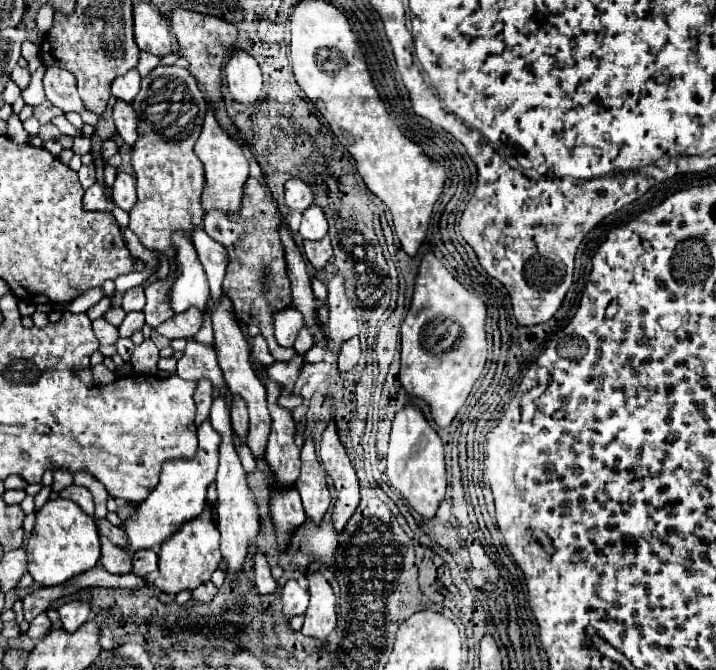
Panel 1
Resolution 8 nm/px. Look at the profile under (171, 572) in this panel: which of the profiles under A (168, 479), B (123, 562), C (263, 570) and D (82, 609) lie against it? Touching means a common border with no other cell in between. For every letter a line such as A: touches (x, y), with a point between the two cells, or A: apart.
A: touches (182, 524)
B: apart
C: apart
D: apart

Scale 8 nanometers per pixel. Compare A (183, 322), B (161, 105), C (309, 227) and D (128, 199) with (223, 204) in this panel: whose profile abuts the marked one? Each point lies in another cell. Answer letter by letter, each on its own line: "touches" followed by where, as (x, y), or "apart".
A: apart
B: touches (201, 162)
C: apart
D: apart

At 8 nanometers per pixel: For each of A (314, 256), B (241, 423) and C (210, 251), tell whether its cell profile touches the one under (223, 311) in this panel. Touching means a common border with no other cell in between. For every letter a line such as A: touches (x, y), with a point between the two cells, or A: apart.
A: apart
B: touches (247, 412)
C: touches (215, 301)

